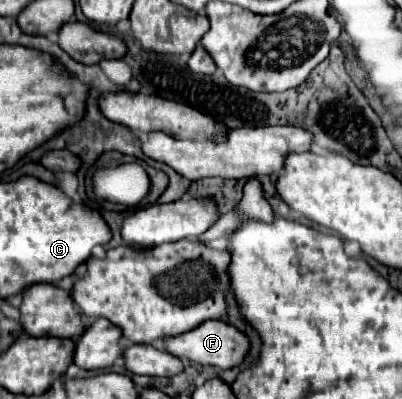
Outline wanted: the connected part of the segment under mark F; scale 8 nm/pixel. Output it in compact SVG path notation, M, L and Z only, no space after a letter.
M206 320L186 334L178 334L174 338L164 338L162 344L164 344L166 352L170 352L182 360L190 360L200 366L210 364L210 366L218 366L222 370L228 370L228 368L240 364L246 350L248 350L246 336L222 320Z

